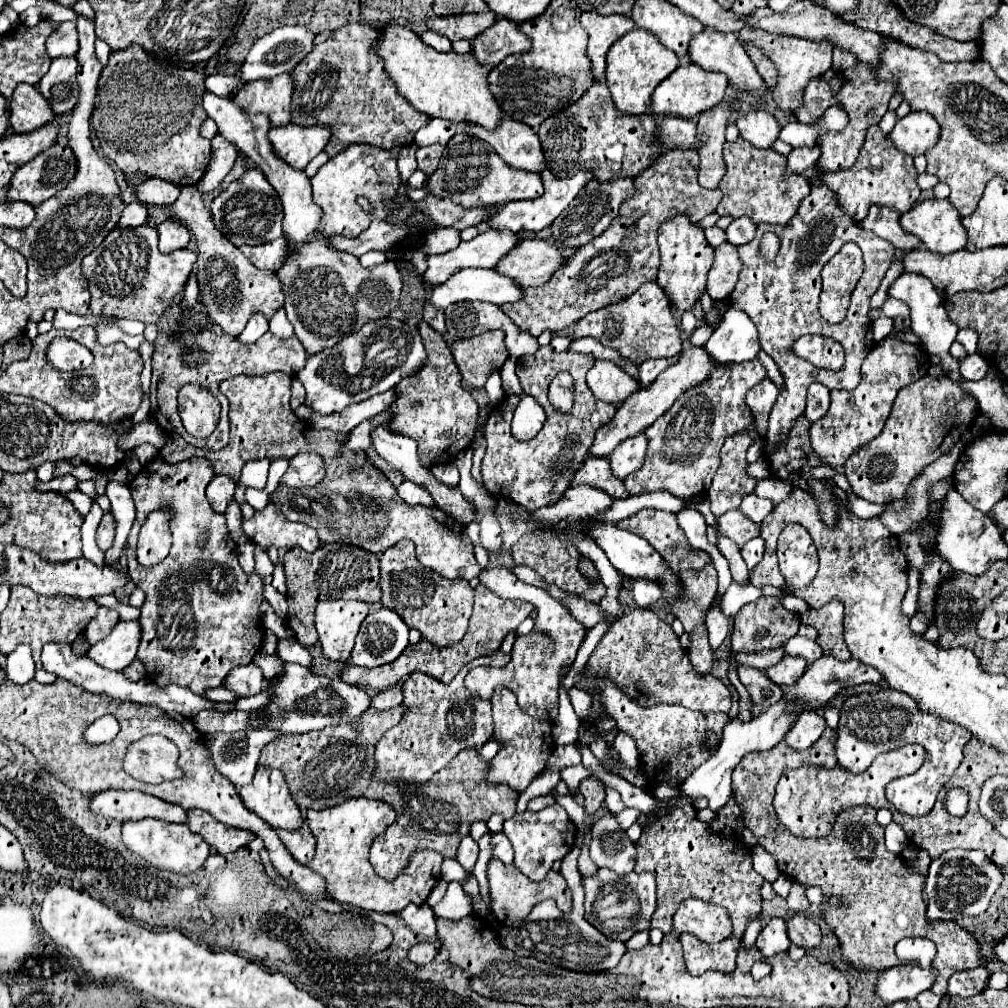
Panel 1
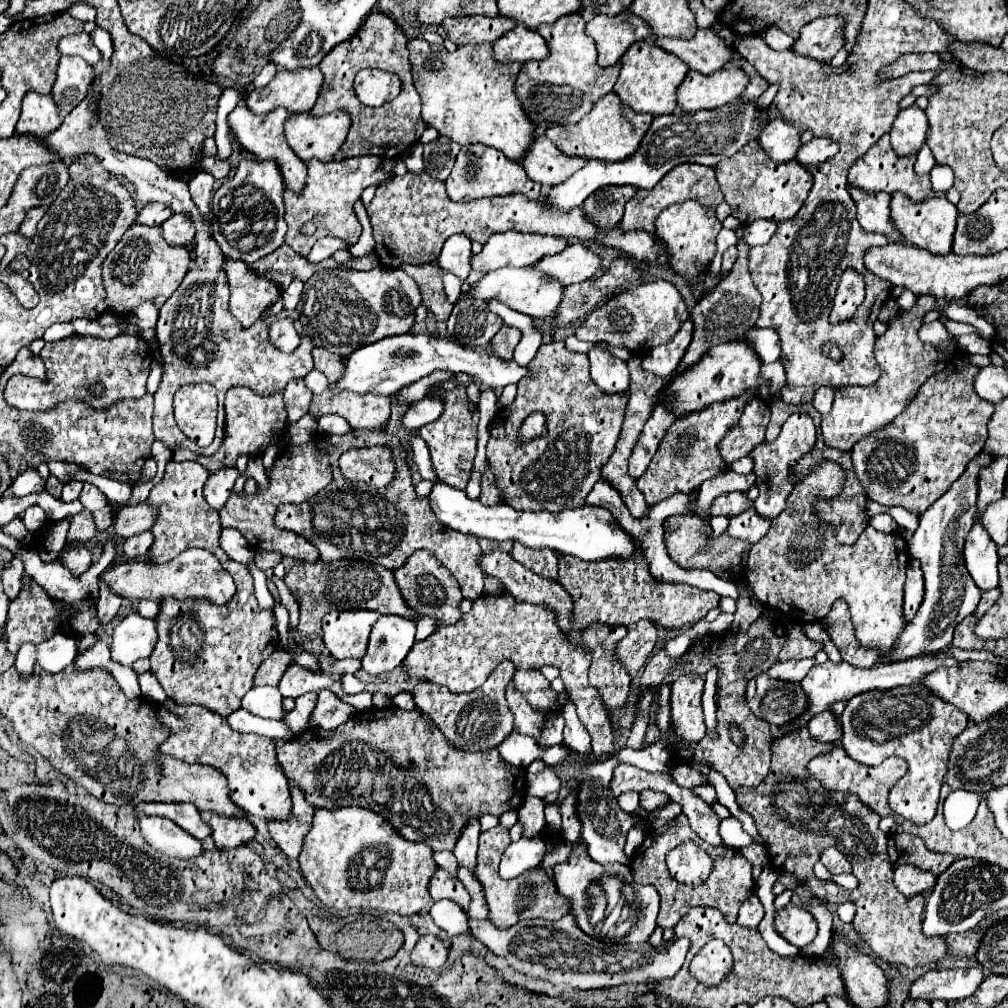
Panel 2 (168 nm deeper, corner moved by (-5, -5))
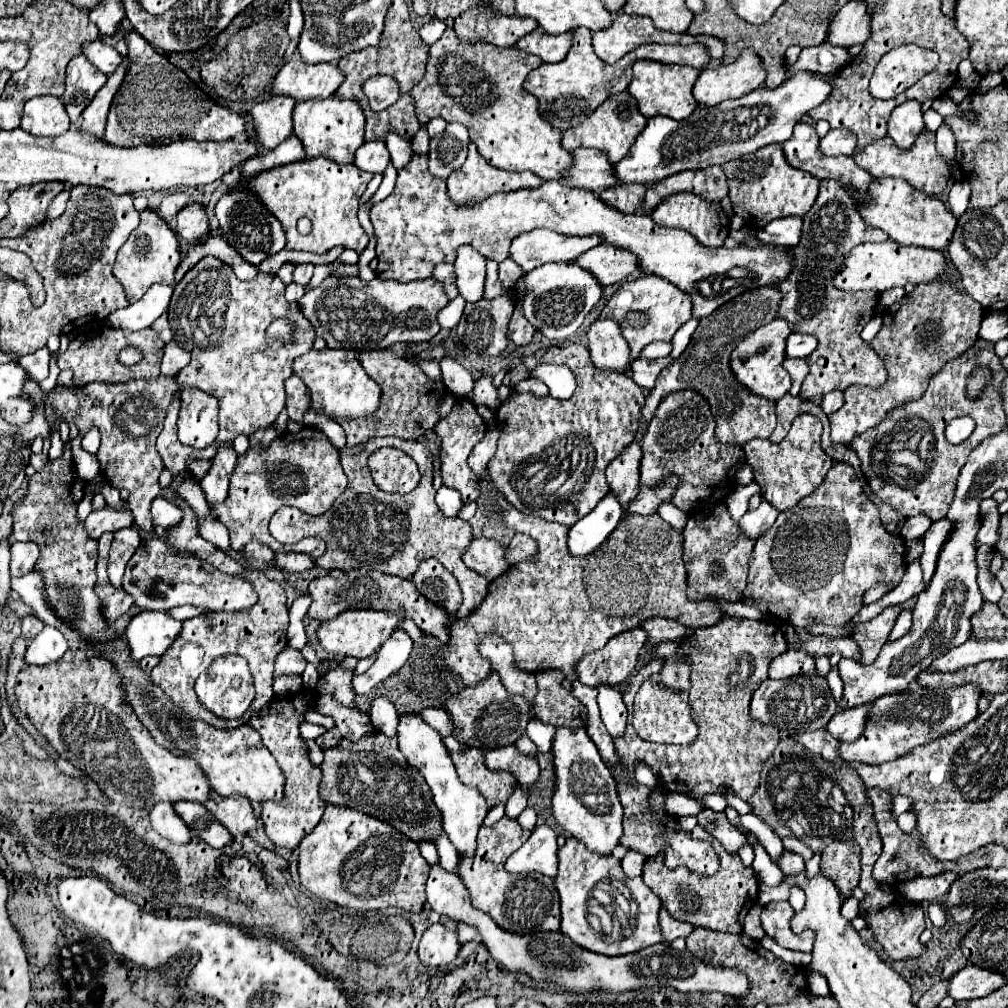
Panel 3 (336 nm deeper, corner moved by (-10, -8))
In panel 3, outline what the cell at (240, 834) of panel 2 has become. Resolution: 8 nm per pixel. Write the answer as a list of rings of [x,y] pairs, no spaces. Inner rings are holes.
[[[211,797],[205,801],[205,807],[215,815],[217,821],[223,821],[233,839],[255,829],[257,817],[247,797]]]

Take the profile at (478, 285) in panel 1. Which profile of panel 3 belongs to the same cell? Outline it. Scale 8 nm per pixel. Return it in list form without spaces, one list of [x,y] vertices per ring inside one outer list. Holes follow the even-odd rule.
[[[575,261],[571,263],[545,263],[531,273],[523,275],[517,283],[515,289],[523,293],[523,311],[527,321],[539,329],[547,339],[567,339],[573,335],[587,313],[597,305],[603,287],[599,281],[579,267]]]

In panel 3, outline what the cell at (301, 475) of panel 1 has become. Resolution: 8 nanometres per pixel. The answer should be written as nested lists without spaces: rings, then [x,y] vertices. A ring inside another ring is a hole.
[[[303,427],[299,433],[289,435],[289,437],[281,435],[275,441],[271,441],[267,449],[257,449],[257,451],[249,449],[249,451],[237,457],[237,465],[231,475],[227,501],[219,505],[211,505],[217,519],[229,529],[231,549],[239,551],[249,541],[259,539],[267,543],[275,553],[295,551],[295,553],[309,553],[313,559],[321,557],[321,553],[327,547],[323,539],[307,539],[295,545],[281,545],[279,541],[271,537],[269,529],[257,529],[257,523],[259,527],[265,527],[271,515],[279,507],[285,507],[285,505],[297,507],[309,515],[327,513],[333,507],[335,499],[347,489],[347,477],[339,463],[339,451],[315,427]],[[257,463],[267,463],[267,465],[257,471]],[[315,463],[323,463],[323,469]]]

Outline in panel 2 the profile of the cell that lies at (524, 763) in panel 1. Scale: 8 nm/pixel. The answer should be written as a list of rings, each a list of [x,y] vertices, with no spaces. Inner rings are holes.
[[[512,682],[506,688],[506,702],[508,702],[510,712],[514,716],[514,730],[520,732],[520,734],[532,736],[534,740],[538,740],[542,736],[544,716],[530,708],[526,698],[516,690],[516,686]]]

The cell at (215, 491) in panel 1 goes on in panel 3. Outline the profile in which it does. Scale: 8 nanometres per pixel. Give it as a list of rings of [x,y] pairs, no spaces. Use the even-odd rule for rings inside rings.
[[[221,445],[211,461],[209,471],[201,479],[201,487],[207,495],[209,503],[221,503],[227,497],[229,491],[229,477],[233,473],[237,461],[237,453],[233,445]]]

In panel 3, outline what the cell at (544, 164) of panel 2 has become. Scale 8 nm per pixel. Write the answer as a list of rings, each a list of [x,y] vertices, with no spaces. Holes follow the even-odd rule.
[[[575,149],[573,153],[573,165],[567,173],[567,183],[571,187],[583,187],[589,191],[599,193],[601,189],[607,189],[615,185],[615,177],[611,177],[611,161],[607,161],[607,155],[597,149]]]

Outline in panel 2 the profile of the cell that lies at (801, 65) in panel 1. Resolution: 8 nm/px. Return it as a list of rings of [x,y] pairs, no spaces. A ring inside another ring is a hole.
[[[830,16],[830,18],[816,18],[808,26],[804,26],[790,50],[794,54],[802,54],[804,58],[830,62],[842,46],[844,46],[842,18]]]

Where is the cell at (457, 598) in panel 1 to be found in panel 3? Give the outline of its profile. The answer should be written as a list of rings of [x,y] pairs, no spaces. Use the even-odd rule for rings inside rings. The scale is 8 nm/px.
[[[437,559],[421,561],[417,573],[413,575],[413,583],[417,585],[419,593],[423,593],[435,605],[445,607],[449,613],[455,613],[459,609],[461,605],[459,583]]]

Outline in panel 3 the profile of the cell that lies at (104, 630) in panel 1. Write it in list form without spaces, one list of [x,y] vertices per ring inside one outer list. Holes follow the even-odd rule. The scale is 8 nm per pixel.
[[[127,527],[127,529],[121,529],[115,533],[115,539],[113,539],[113,545],[109,551],[109,567],[107,567],[109,579],[115,587],[121,587],[123,571],[139,545],[141,545],[141,537],[139,537],[137,529]]]

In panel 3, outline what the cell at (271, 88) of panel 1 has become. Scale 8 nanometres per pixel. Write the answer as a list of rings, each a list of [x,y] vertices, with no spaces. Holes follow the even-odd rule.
[[[303,59],[287,61],[273,81],[273,95],[289,95],[297,101],[325,99],[343,83],[343,71],[337,63],[309,65]]]

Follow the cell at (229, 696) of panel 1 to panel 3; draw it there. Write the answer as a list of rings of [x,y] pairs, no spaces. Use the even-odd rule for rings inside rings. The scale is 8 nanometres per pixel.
[[[301,723],[301,735],[305,739],[319,739],[321,735],[325,735],[327,729],[321,725],[311,725],[311,723]]]

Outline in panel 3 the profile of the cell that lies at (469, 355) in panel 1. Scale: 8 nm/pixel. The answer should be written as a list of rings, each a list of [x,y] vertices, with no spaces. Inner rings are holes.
[[[515,305],[513,317],[509,321],[509,339],[519,347],[519,345],[531,343],[533,333],[535,333],[535,327],[529,325],[529,321],[523,315],[523,309],[519,309],[519,305]]]

